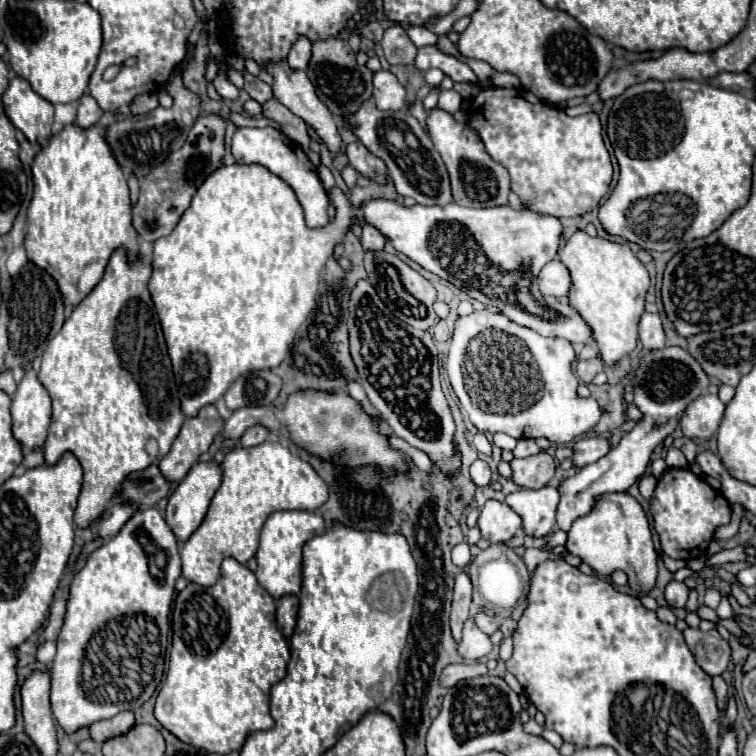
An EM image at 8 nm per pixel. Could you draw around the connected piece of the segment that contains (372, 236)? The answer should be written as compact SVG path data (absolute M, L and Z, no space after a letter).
M362 225L362 235L360 235L360 241L362 241L362 247L364 249L382 249L384 247L384 235L372 227L372 225Z

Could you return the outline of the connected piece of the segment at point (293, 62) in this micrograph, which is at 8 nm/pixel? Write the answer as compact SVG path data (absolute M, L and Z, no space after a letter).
M298 37L298 41L292 45L286 61L292 69L306 69L310 61L310 39L308 37Z

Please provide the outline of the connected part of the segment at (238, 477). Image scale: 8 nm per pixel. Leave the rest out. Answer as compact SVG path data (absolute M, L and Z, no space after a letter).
M264 441L256 447L238 447L224 457L222 469L222 485L216 491L202 525L180 547L182 575L202 587L210 587L218 581L222 559L234 557L236 561L246 563L254 557L260 529L270 513L282 509L314 511L328 499L328 487L312 465L278 441Z

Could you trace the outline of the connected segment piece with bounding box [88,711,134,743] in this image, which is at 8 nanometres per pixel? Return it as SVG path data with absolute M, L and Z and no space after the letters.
M122 711L122 713L114 715L112 719L92 723L88 727L90 729L90 739L98 741L98 743L104 743L110 737L118 737L118 735L126 733L132 725L134 725L134 713L132 711Z

